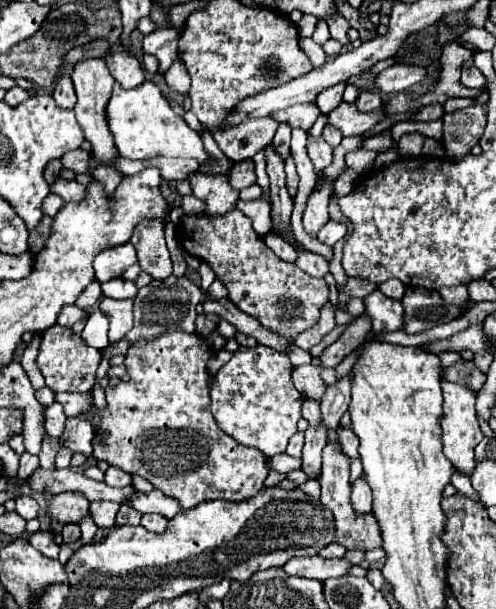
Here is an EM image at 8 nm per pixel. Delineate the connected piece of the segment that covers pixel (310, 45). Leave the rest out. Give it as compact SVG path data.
M311 37L301 38L300 48L310 59L313 68L319 68L326 63L326 54L322 46L314 43Z

